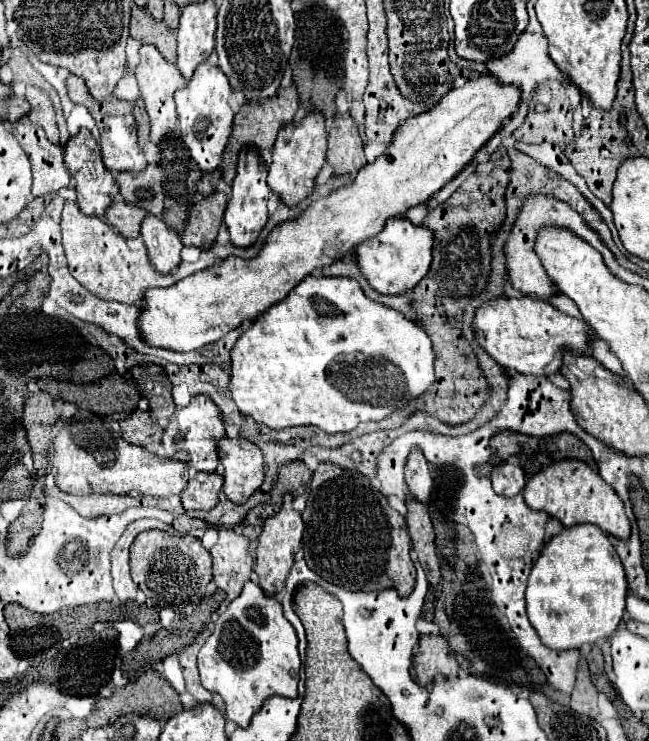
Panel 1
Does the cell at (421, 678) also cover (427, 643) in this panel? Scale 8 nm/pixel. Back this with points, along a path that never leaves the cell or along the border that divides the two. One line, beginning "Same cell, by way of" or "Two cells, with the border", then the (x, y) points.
Same cell, by way of (425, 661)

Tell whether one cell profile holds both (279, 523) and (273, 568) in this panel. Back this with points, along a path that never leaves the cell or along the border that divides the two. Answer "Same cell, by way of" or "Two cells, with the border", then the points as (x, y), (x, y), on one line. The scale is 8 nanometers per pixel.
Same cell, by way of (273, 567)

